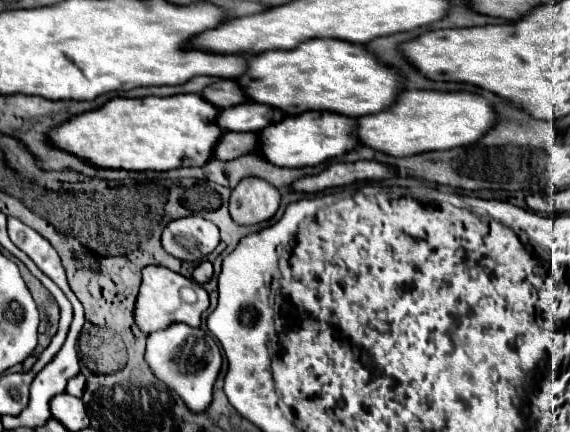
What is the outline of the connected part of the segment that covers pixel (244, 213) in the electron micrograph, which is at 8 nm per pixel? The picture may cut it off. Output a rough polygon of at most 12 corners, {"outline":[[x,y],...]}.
{"outline":[[246,176],[230,196],[238,224],[270,220],[280,192]]}

